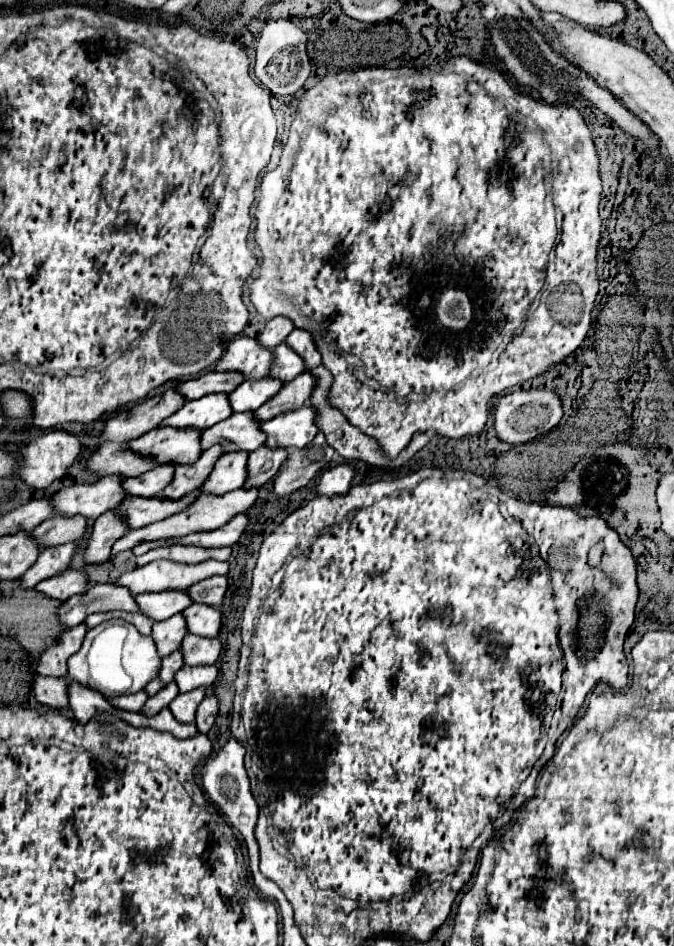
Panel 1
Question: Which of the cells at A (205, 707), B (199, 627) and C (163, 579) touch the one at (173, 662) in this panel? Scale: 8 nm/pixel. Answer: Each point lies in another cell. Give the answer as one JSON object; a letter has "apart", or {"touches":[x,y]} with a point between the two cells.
{"A":"apart","B":"apart","C":"apart"}

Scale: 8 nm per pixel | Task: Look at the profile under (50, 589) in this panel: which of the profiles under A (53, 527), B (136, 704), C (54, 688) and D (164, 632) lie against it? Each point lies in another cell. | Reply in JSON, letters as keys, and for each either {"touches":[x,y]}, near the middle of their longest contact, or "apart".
{"A":"apart","B":"apart","C":"apart","D":"apart"}

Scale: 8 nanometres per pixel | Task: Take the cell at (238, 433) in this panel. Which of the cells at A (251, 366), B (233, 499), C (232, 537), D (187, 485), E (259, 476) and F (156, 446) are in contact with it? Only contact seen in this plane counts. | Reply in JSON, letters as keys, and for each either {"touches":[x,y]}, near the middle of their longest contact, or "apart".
{"A":"apart","B":"apart","C":"apart","D":{"touches":[214,444]},"E":{"touches":[257,447]},"F":{"touches":[200,441]}}

